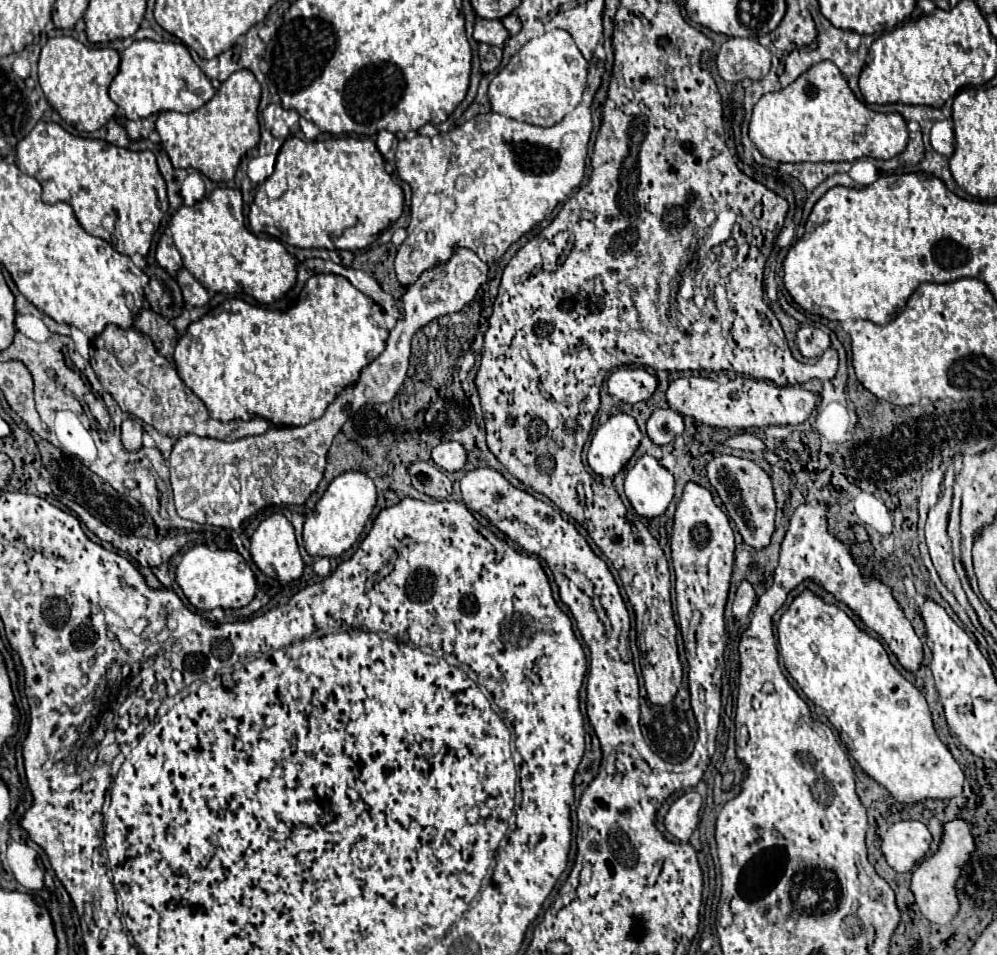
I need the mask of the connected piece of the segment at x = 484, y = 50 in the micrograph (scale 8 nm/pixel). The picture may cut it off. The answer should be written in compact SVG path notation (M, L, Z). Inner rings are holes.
M480 44L478 56L480 56L482 72L492 72L492 70L496 70L500 66L502 48L500 46L490 46L490 44Z

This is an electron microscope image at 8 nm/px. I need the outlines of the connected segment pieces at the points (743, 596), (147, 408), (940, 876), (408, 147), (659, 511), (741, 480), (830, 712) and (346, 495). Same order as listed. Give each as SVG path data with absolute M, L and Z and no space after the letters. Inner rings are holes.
M744 580L744 582L738 586L738 590L736 590L736 598L734 598L734 610L732 610L734 618L736 618L736 620L746 618L746 616L750 614L752 606L754 606L754 602L756 602L756 592L754 592L752 584Z
M112 324L106 326L104 332L96 336L90 344L90 366L94 368L104 390L112 394L112 398L124 412L138 416L146 424L152 424L160 434L170 438L196 434L232 442L244 436L256 436L264 434L270 428L276 428L272 422L260 416L248 422L214 420L208 414L204 402L182 382L182 378L176 372L176 366L172 366L162 354L158 354L158 350L150 342L150 338L146 338L146 334L140 334L134 328L124 330Z
M954 820L944 824L944 836L942 836L942 844L938 848L936 854L928 856L926 860L922 860L916 870L914 870L914 896L916 902L920 906L920 910L924 912L924 916L930 922L936 924L948 924L956 912L958 912L958 896L956 896L956 880L960 874L960 868L966 864L966 860L970 858L970 854L974 852L974 840L970 834L970 824L966 820Z
M596 62L590 68L588 90L578 108L550 128L488 112L434 138L410 134L400 140L396 148L396 168L400 178L412 186L412 218L406 228L408 238L398 246L396 254L396 278L402 286L412 286L426 270L448 262L454 248L468 248L486 264L500 260L512 242L524 236L532 226L540 224L574 188L580 186L592 132L590 104L600 86L602 72L602 62Z
M642 456L628 470L624 492L644 518L662 516L674 498L674 476L652 456Z
M716 456L706 466L706 476L726 506L728 516L734 520L744 544L754 550L762 550L770 544L774 532L774 516L776 516L776 500L770 476L752 460L736 458L736 456Z
M804 590L780 618L778 644L790 676L798 682L808 700L826 712L850 756L872 780L884 786L894 800L900 804L918 804L928 798L948 800L962 794L964 774L950 750L940 742L924 696L890 664L884 646L860 630L846 612L834 604L822 602L810 590Z
M344 472L330 482L322 498L304 522L304 548L310 556L342 556L362 534L366 520L376 506L376 486L362 472Z

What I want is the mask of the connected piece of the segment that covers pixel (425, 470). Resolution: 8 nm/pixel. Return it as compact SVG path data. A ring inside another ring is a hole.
M414 462L408 468L408 474L412 478L412 486L418 492L424 492L432 498L448 498L452 494L452 482L440 468L428 462Z

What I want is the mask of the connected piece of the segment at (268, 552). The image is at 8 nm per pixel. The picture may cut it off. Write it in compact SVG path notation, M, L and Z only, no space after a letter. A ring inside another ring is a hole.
M272 514L260 522L260 526L256 528L256 532L250 538L250 556L252 556L254 564L270 578L290 582L290 580L300 578L302 570L304 570L304 562L298 552L294 528L284 514Z

